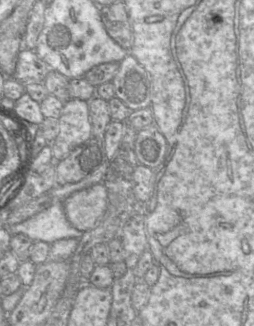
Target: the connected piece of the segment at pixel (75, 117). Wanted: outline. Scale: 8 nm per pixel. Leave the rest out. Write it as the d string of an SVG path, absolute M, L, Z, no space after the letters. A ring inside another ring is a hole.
M69 99L64 102L58 123L59 133L50 144L56 162L92 137L88 101Z

